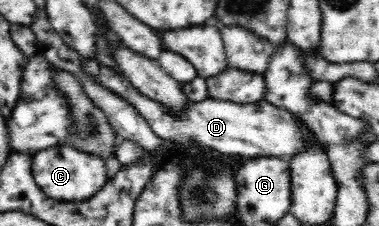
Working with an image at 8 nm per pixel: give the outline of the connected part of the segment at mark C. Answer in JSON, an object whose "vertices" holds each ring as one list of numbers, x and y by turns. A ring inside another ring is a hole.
{"vertices":[[68,145,50,147,37,152,32,158,31,165,36,184,45,195,60,202,88,200,108,182,104,159,82,153]]}

